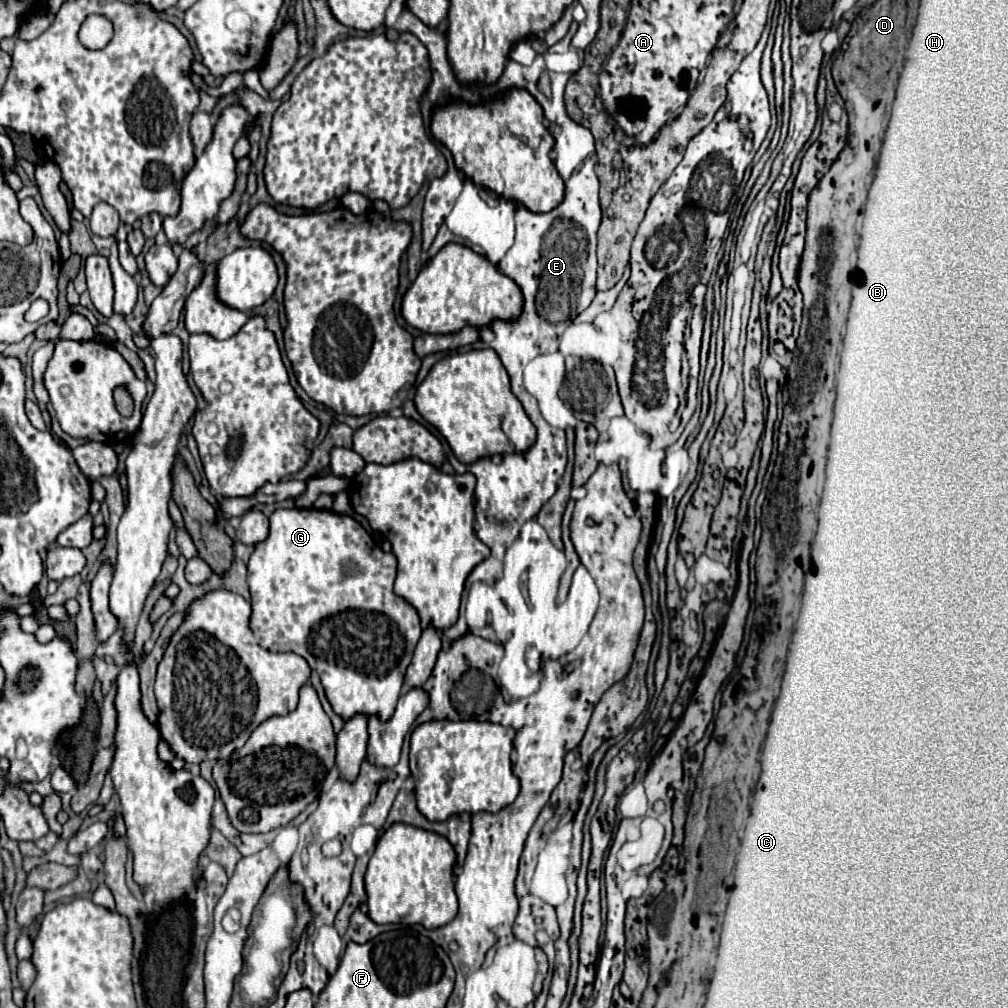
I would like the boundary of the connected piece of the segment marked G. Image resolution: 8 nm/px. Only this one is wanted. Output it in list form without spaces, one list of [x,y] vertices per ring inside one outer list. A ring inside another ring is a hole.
[[[276,509],[272,515],[270,515],[270,533],[266,537],[266,541],[262,543],[256,543],[254,545],[254,551],[250,555],[250,561],[248,561],[248,585],[250,585],[250,603],[252,603],[252,615],[250,615],[250,629],[252,629],[252,635],[254,635],[254,641],[264,647],[264,649],[270,649],[270,651],[294,651],[298,655],[302,655],[308,665],[318,671],[320,679],[322,679],[322,685],[324,685],[324,691],[326,691],[326,697],[332,705],[332,709],[344,717],[344,719],[350,719],[352,715],[356,713],[364,713],[364,715],[380,715],[382,721],[390,719],[392,717],[392,711],[398,703],[398,697],[402,693],[402,681],[404,681],[404,673],[412,661],[412,653],[414,653],[414,647],[420,639],[420,633],[422,633],[422,625],[420,625],[420,617],[418,617],[418,611],[408,605],[402,597],[398,597],[394,591],[392,591],[392,585],[394,585],[394,579],[396,579],[396,557],[394,553],[384,553],[374,541],[372,537],[364,531],[364,527],[360,523],[356,523],[352,517],[348,515],[340,515],[340,513],[334,513],[334,511],[318,511],[318,509]],[[344,563],[352,563],[356,565],[356,575],[352,577],[346,577],[342,573],[342,567]],[[360,615],[368,615],[370,619],[362,623]]]

